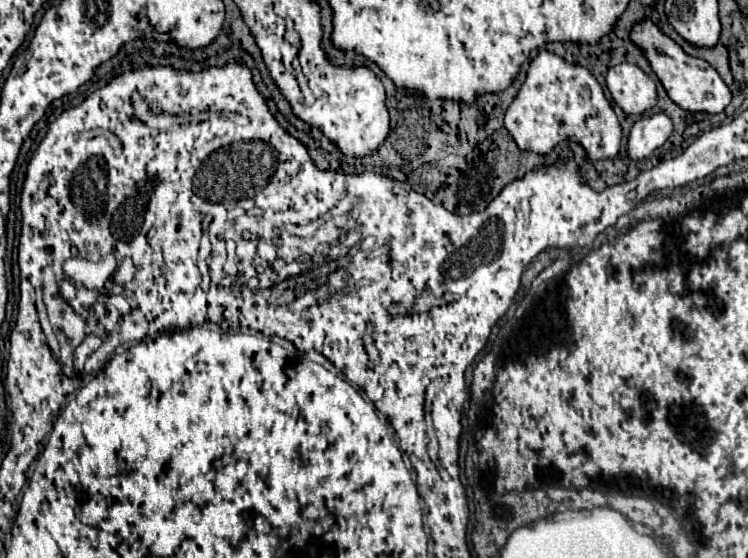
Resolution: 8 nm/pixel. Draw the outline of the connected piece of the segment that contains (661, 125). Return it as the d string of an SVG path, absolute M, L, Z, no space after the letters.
M664 113L638 119L628 135L626 161L646 159L654 149L664 145L670 133L672 133L672 123Z

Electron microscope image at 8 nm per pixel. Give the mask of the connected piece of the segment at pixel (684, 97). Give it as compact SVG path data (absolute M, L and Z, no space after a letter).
M644 19L642 23L634 25L634 31L630 33L630 37L634 39L634 43L638 43L646 51L646 57L648 57L654 73L662 81L668 97L678 107L682 107L686 111L722 113L730 105L732 93L730 93L728 85L724 83L724 79L718 75L718 71L710 63L686 55L682 51L682 47L676 45L670 37L662 35L662 31L658 31L658 27L654 27L654 23Z

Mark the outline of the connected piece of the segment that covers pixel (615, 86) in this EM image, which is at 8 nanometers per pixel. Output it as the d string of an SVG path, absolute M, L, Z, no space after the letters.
M632 63L616 65L608 71L606 87L614 103L626 115L642 115L656 105L656 85L654 81Z

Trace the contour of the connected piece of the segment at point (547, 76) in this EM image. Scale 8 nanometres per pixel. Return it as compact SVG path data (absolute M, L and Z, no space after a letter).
M540 51L532 61L520 93L506 111L504 127L522 151L542 157L556 145L574 141L584 147L588 159L614 159L622 141L618 117L592 73L580 65L566 63L548 51Z

